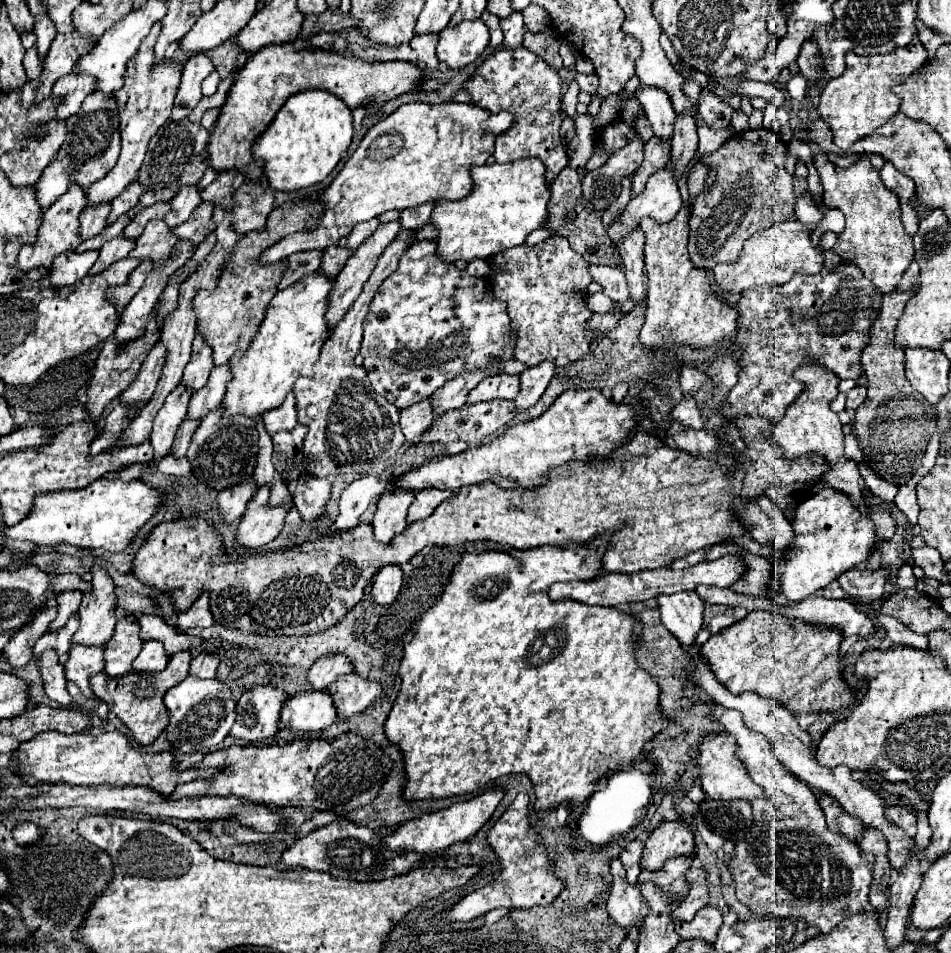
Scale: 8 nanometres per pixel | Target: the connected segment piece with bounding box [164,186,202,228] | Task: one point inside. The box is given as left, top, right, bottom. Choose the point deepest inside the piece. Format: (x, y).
(188, 198)

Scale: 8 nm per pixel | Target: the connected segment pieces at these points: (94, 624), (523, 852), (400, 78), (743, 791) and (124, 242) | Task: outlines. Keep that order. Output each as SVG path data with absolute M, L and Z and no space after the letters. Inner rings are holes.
M92 564L92 590L84 592L80 604L80 628L72 636L74 644L106 644L116 628L116 586L106 570Z
M518 794L516 800L508 806L508 810L502 814L502 818L494 824L494 828L488 834L488 842L502 866L500 876L492 884L468 894L460 904L452 906L448 912L442 912L440 922L442 924L452 920L468 922L494 908L514 910L514 908L532 908L538 904L542 906L552 904L564 890L564 882L554 874L544 844L528 844L528 840L542 840L542 838L538 838L536 830L530 826L528 820L528 794Z
M292 42L264 46L252 54L246 66L238 72L234 86L230 88L228 100L222 106L220 118L212 130L208 142L208 162L218 172L228 168L240 168L250 180L262 176L262 164L252 156L254 140L270 126L276 112L284 102L306 88L330 90L342 98L348 108L366 106L382 94L388 94L388 100L420 92L424 84L424 72L412 62L368 62L356 56L344 56L344 52L326 52L326 50L296 50Z
M714 734L704 740L700 740L700 754L698 754L698 766L700 766L700 780L702 780L702 790L706 792L708 798L714 800L746 800L752 802L756 798L762 798L764 792L754 780L750 778L746 766L740 762L736 756L736 740L730 734Z
M118 236L118 238L114 238L114 240L108 240L108 242L100 248L100 258L98 258L98 262L108 262L108 266L110 266L110 264L114 264L116 260L126 258L134 246L136 246L136 240L130 240L130 238L126 238L126 236Z

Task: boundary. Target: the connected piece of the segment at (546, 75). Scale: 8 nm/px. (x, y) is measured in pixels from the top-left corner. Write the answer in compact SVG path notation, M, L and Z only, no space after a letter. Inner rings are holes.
M526 48L500 50L480 66L478 74L466 84L466 92L472 96L474 104L490 112L506 110L516 116L512 128L496 140L496 162L502 164L520 158L542 158L546 162L550 182L568 166L568 148L558 134L562 122L560 76L540 56Z

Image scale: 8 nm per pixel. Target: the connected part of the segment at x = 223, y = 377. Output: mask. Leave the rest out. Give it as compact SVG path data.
M228 364L214 366L208 378L208 384L200 388L200 392L192 394L192 400L188 406L188 418L194 418L194 420L204 418L212 408L216 408L216 404L220 404L220 400L224 398L226 384L230 380L232 380L232 372Z

